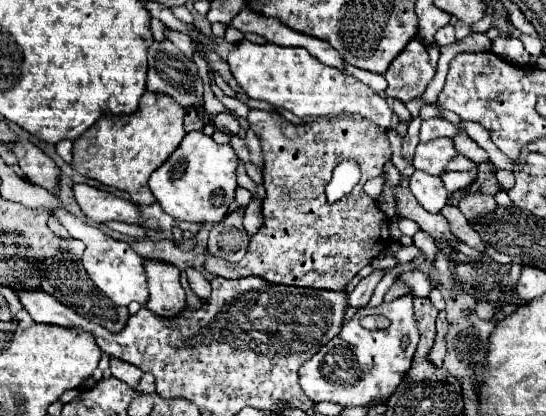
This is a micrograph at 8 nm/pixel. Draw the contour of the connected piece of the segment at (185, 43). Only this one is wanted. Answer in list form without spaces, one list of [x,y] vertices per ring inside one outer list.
[[[167,28],[165,30],[165,34],[167,34],[167,40],[171,40],[183,54],[187,54],[189,58],[193,56],[193,48],[191,48],[191,36],[187,36],[187,34],[183,34],[183,32],[177,32],[177,30],[171,30],[171,28]]]

